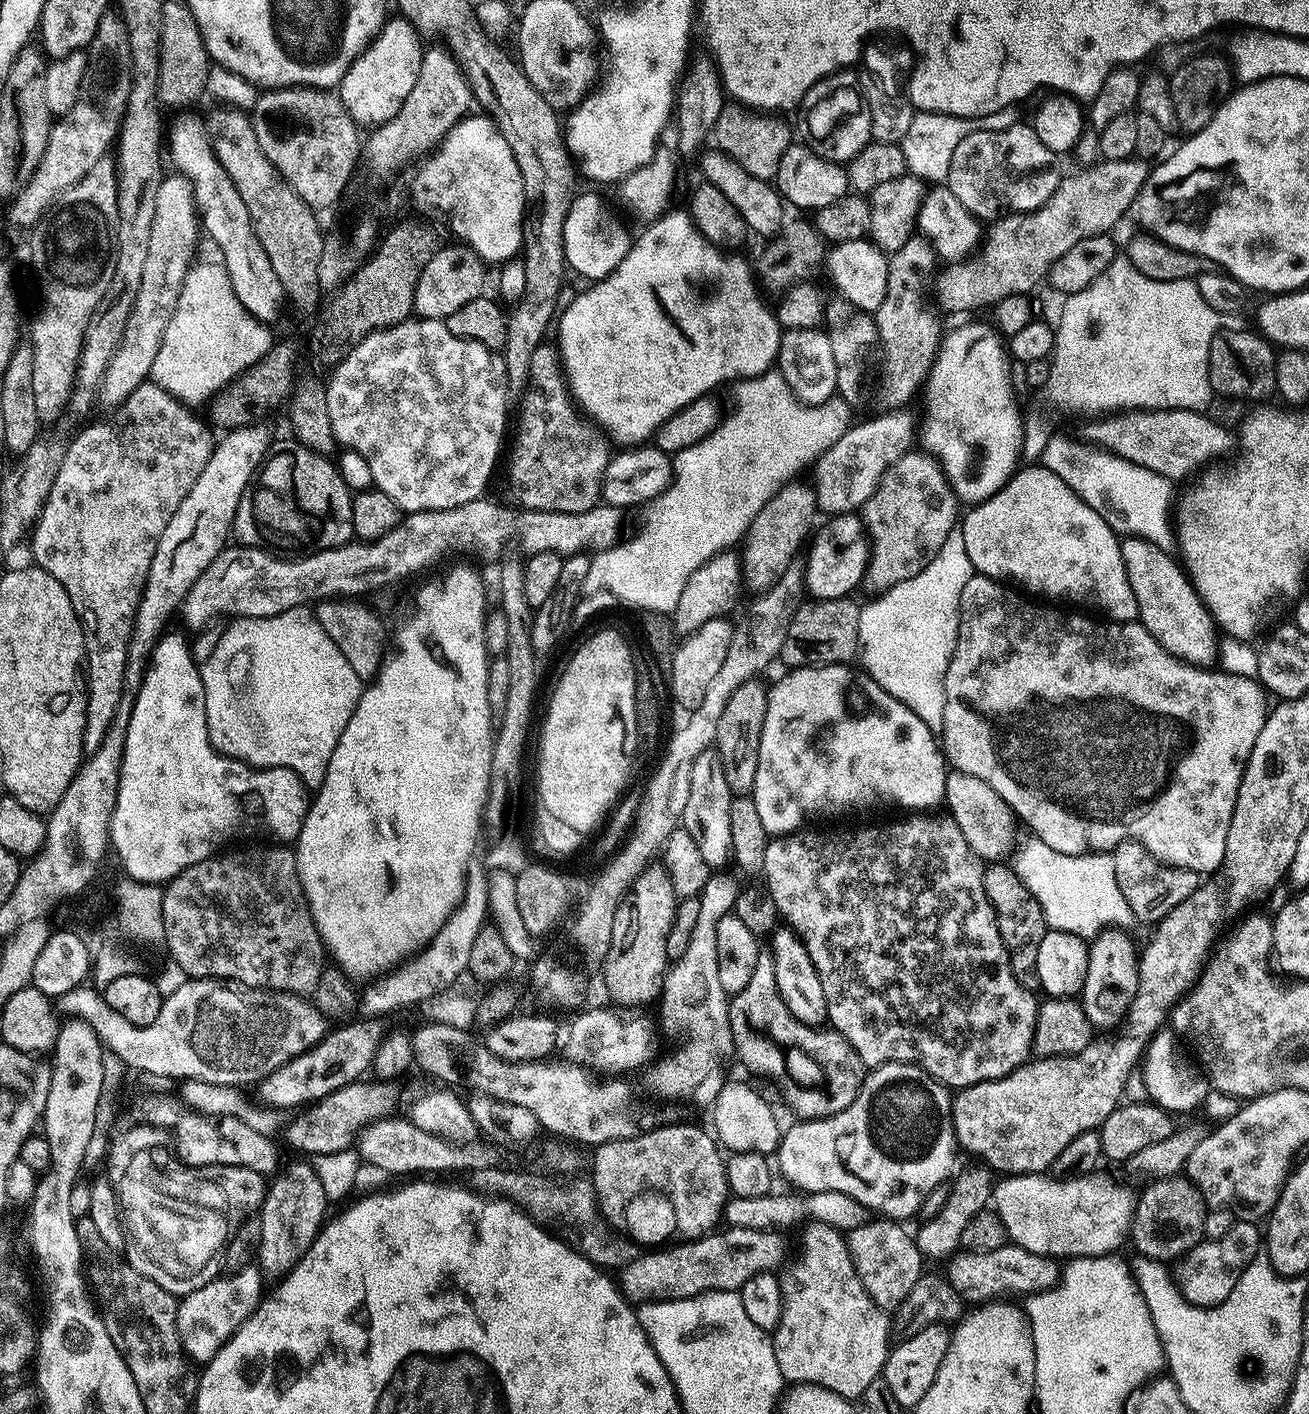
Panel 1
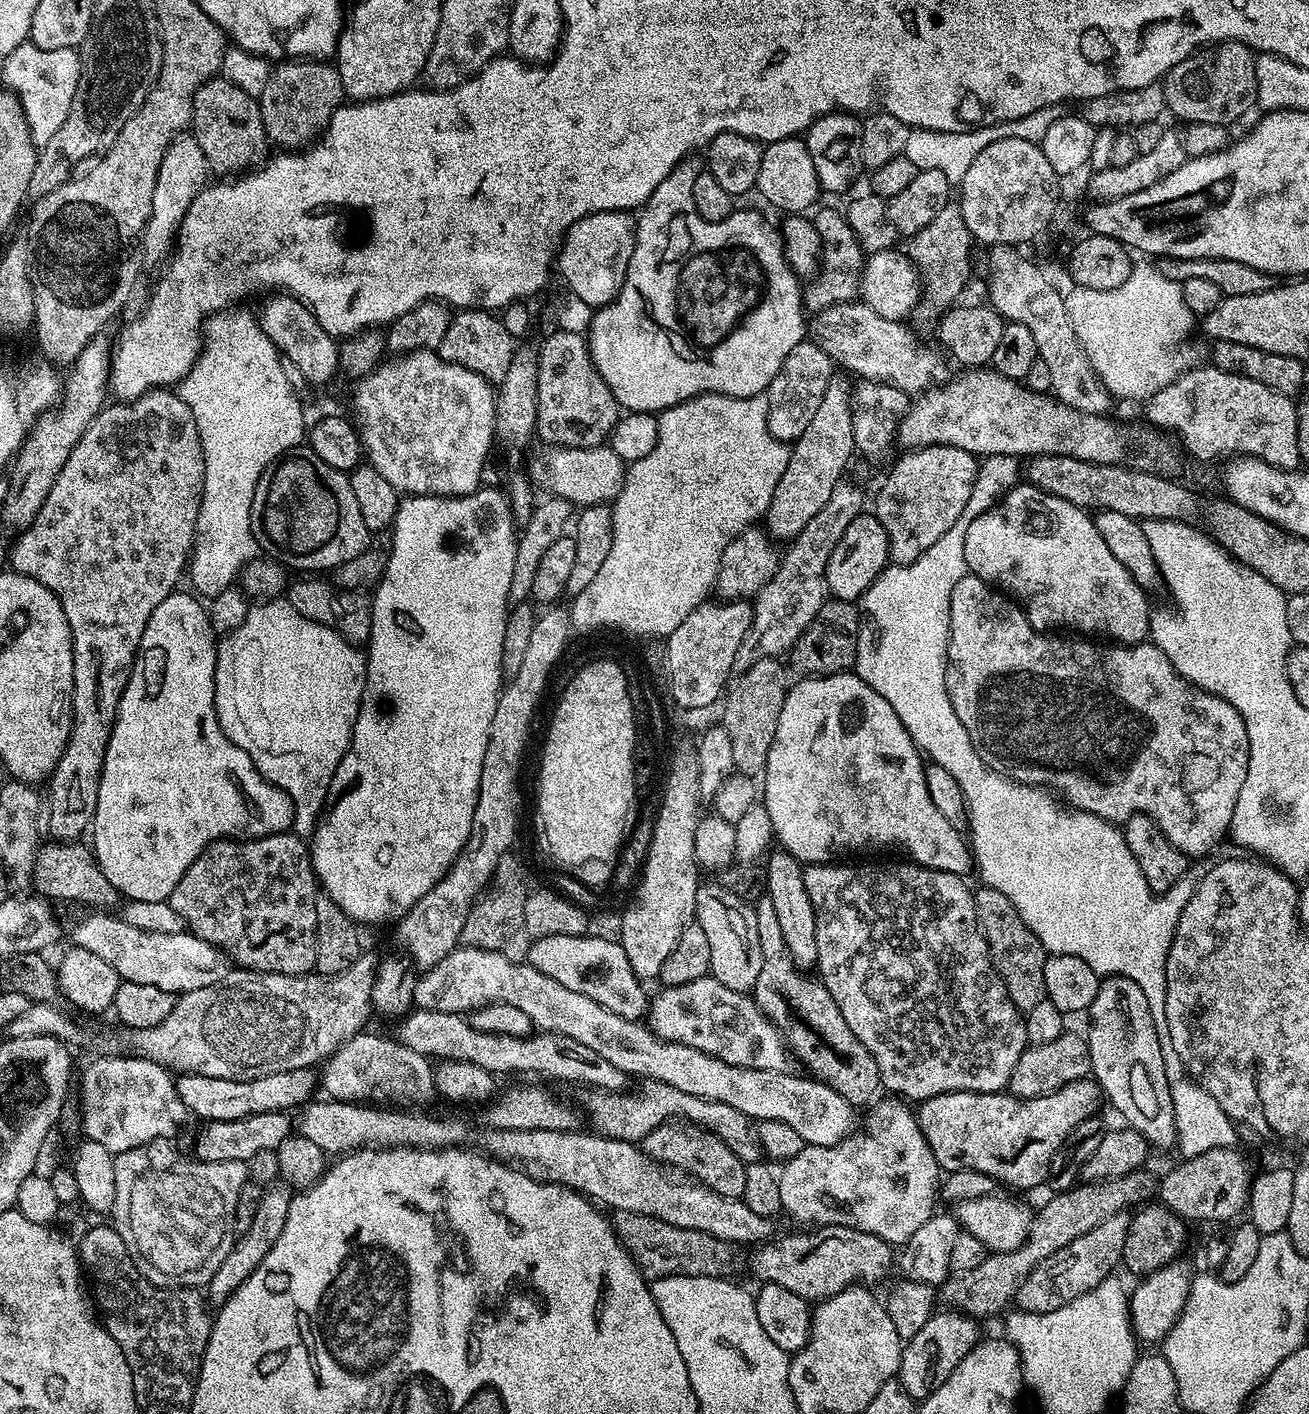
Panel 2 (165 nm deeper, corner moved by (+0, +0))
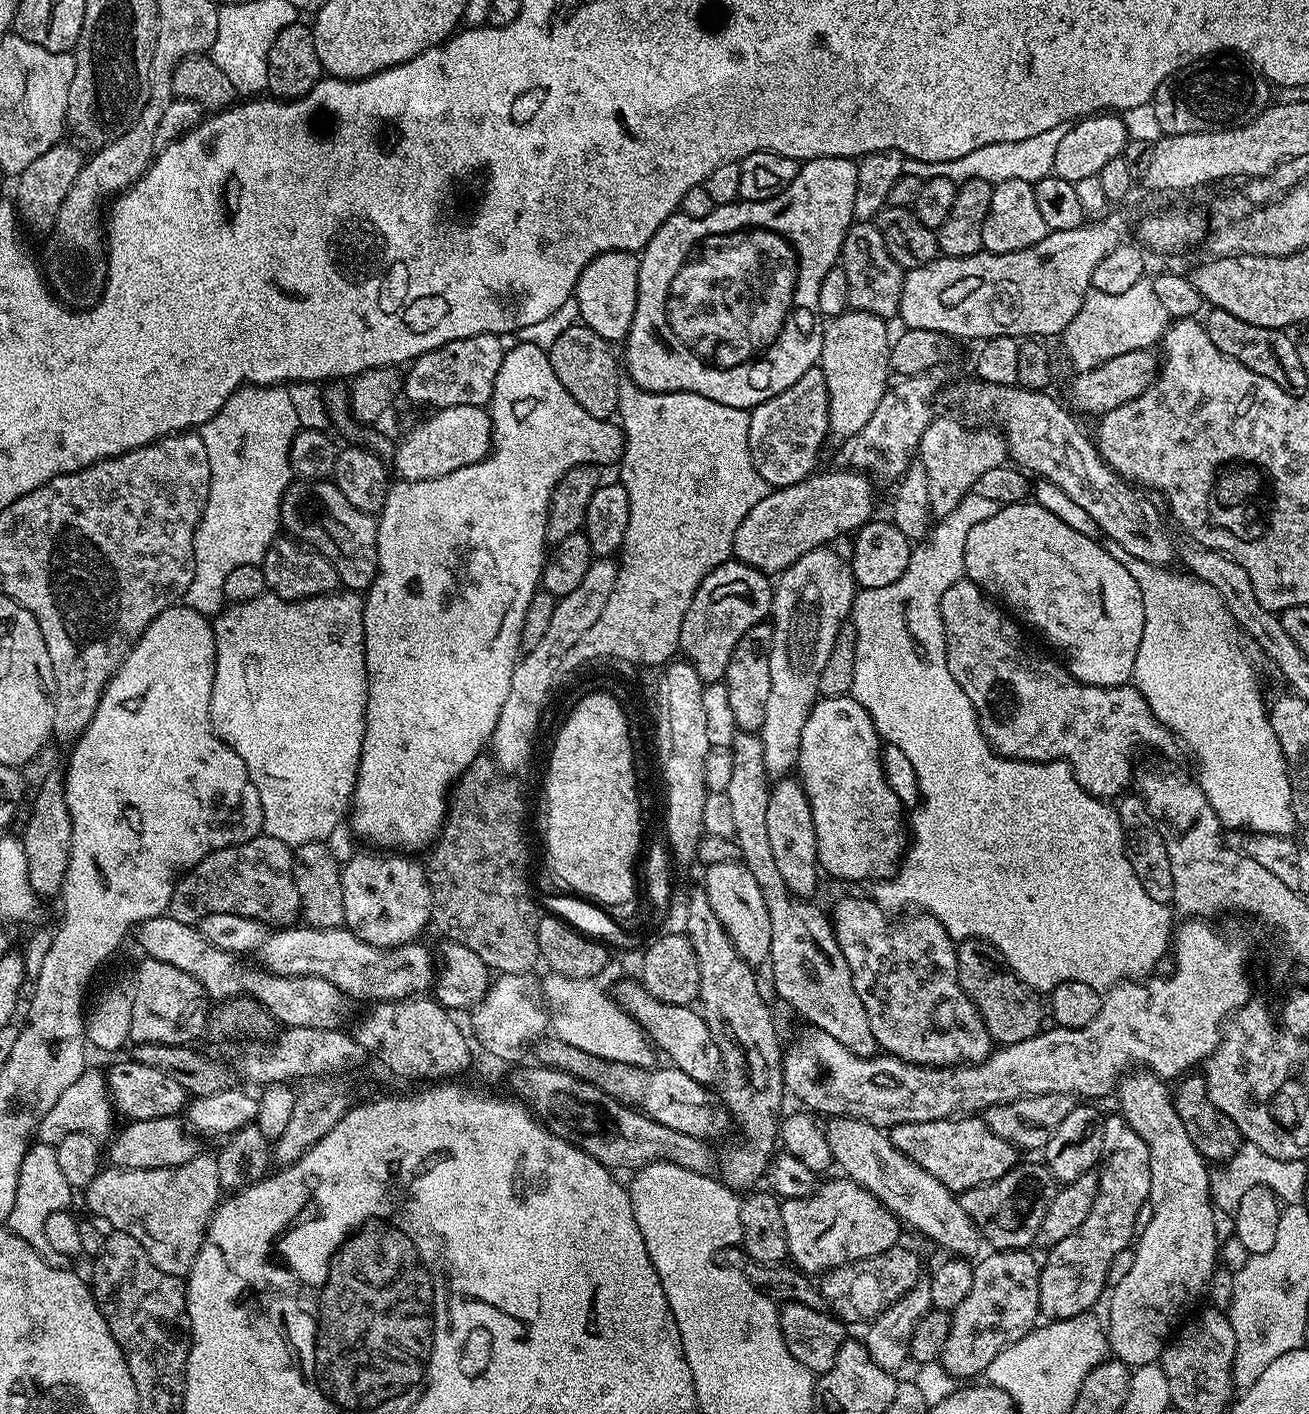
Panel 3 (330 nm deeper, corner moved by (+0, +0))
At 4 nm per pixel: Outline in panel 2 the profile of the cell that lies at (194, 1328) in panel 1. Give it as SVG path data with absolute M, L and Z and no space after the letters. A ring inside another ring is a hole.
M281 1187L263 1189L258 1211L254 1214L250 1226L237 1235L236 1245L232 1247L230 1254L226 1254L226 1262L222 1262L222 1266L218 1266L214 1278L210 1278L210 1282L206 1286L206 1300L209 1305L225 1304L234 1294L234 1290L238 1290L238 1286L242 1286L246 1282L246 1278L250 1278L254 1274L254 1270L260 1268L262 1258L266 1258L266 1254L274 1246L274 1242L278 1242L278 1234L282 1234L282 1226L286 1226L286 1214L290 1210L290 1202L293 1197L293 1193L287 1187Z

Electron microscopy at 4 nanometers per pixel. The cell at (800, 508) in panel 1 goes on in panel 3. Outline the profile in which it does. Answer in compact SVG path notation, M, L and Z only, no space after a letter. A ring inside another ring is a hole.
M849 310L831 317L823 329L818 366L828 391L828 430L844 442L851 441L870 422L870 414L878 410L878 402L890 386L890 335L884 324L883 316Z

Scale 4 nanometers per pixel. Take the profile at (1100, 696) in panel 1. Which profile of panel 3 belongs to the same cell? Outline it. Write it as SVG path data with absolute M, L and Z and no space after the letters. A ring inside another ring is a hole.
M962 578L958 582L954 582L954 586L950 586L946 590L946 594L940 596L940 613L942 614L942 622L944 623L946 658L950 666L950 674L954 674L954 682L958 682L958 686L962 686L962 690L966 690L966 698L970 698L970 702L974 706L982 734L988 739L988 744L992 747L993 752L996 752L1000 756L1006 756L1010 760L1037 760L1040 764L1046 764L1050 760L1063 760L1065 764L1072 767L1072 773L1076 776L1076 781L1088 791L1088 795L1112 798L1108 796L1117 795L1116 797L1119 797L1121 794L1127 793L1129 791L1128 783L1131 780L1133 783L1132 751L1135 748L1140 748L1143 744L1148 748L1164 748L1168 743L1173 743L1174 737L1172 733L1152 713L1150 706L1146 702L1146 698L1135 686L1131 683L1126 683L1119 684L1116 688L1099 688L1098 686L1090 686L1089 684L1078 682L1069 674L1068 669L1064 667L1059 659L1051 660L1048 656L1039 656L1024 641L1024 636L1020 633L1021 625L999 603L989 599L986 593L974 581Z

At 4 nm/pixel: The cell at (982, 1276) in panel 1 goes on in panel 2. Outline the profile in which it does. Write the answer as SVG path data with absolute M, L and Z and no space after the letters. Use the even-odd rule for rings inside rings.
M1127 1211L1114 1214L1106 1218L1106 1222L1094 1226L1094 1230L1082 1234L1082 1238L1070 1242L1070 1246L1050 1254L1050 1258L1046 1258L1038 1267L1030 1270L1022 1286L1018 1286L1014 1297L1015 1307L1022 1312L1046 1314L1094 1290L1098 1282L1102 1282L1117 1271L1115 1268L1121 1263L1127 1227L1130 1226L1131 1220L1132 1217Z

